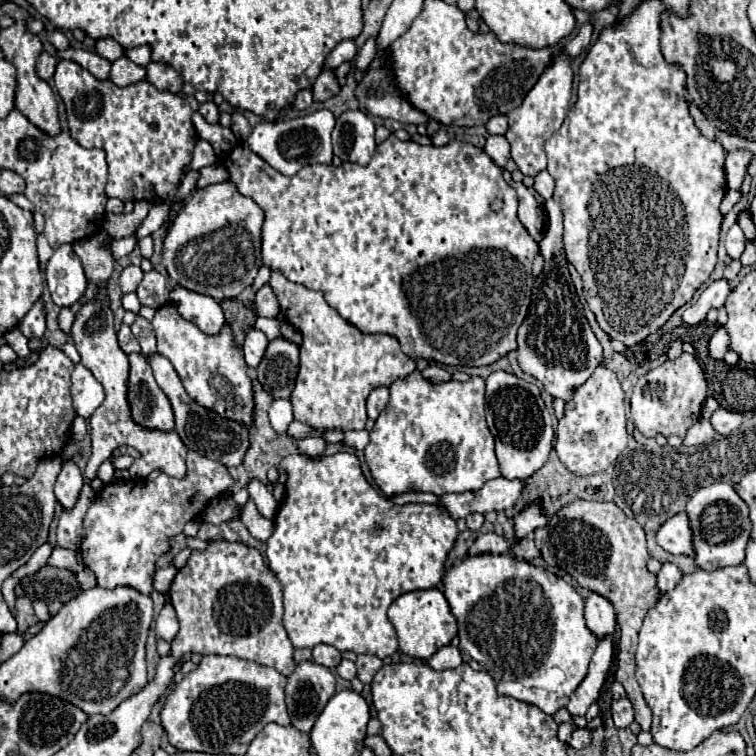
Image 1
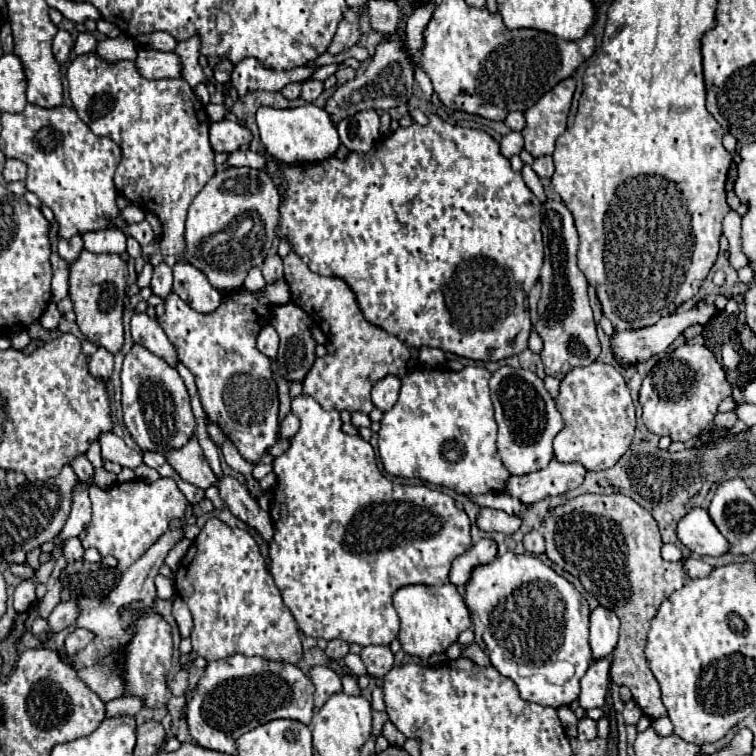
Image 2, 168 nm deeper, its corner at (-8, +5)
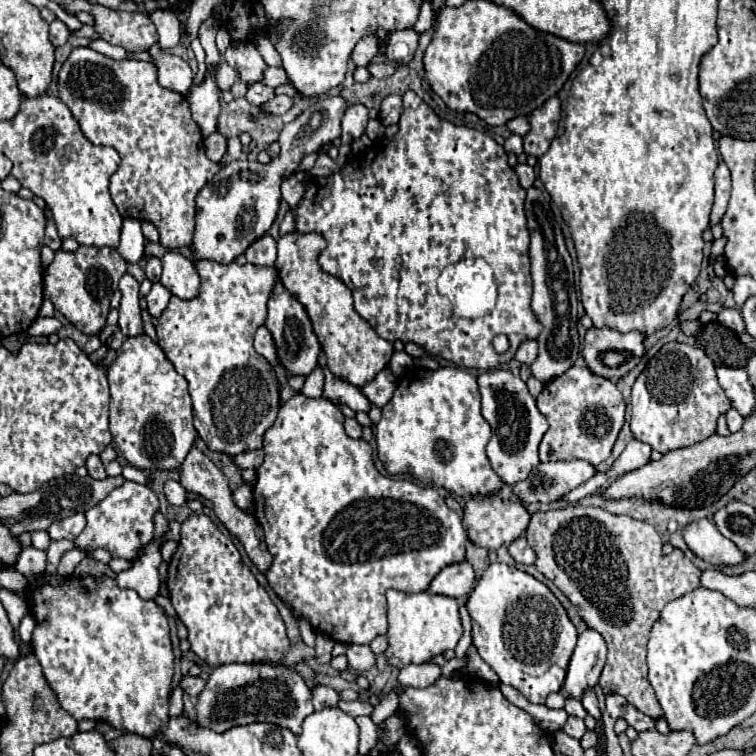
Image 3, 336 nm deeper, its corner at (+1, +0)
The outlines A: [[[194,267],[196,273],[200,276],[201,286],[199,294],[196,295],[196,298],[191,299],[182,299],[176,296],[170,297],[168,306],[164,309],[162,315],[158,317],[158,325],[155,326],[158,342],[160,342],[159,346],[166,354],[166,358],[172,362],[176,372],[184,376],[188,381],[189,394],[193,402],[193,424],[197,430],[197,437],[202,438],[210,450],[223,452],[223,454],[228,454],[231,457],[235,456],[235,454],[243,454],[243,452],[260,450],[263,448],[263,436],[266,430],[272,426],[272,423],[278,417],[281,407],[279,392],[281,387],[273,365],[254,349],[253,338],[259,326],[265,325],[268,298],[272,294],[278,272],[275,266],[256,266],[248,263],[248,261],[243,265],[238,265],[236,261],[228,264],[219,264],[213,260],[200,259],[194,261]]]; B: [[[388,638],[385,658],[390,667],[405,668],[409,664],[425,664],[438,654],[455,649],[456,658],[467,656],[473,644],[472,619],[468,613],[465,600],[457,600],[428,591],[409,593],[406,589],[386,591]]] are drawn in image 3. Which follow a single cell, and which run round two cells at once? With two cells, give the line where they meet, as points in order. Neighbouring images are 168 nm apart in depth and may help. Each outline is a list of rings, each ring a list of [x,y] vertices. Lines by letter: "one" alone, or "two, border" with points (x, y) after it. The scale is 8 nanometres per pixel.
A: one
B: two, border (460, 600), (458, 603), (458, 613), (462, 633), (455, 648)

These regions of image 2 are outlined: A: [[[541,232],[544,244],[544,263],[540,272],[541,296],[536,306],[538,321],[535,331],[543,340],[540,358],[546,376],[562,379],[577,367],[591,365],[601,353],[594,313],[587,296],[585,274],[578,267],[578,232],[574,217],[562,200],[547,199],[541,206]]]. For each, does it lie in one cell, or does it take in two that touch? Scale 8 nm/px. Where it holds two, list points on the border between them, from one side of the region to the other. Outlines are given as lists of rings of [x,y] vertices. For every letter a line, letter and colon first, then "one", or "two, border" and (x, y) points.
A: one

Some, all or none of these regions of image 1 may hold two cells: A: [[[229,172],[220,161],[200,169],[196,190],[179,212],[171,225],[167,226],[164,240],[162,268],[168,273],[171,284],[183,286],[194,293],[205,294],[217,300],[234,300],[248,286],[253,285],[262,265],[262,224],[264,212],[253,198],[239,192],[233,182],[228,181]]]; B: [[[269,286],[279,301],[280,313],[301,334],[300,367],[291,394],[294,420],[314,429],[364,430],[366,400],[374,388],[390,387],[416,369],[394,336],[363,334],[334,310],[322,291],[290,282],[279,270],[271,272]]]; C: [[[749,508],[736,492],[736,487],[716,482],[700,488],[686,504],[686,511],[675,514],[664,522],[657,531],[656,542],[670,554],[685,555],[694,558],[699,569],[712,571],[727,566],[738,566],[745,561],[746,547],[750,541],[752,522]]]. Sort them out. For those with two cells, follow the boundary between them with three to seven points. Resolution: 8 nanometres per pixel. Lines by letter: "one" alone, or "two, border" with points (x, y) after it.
A: two, border (227, 181), (218, 181), (196, 189)
B: one
C: two, border (686, 511), (689, 528), (692, 533), (693, 557)

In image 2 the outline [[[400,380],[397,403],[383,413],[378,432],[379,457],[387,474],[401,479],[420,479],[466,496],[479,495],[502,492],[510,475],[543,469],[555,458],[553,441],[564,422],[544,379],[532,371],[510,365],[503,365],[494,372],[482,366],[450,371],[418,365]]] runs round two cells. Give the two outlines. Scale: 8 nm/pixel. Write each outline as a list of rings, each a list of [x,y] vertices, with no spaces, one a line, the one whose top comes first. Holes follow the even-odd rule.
[[[416,366],[400,378],[401,388],[395,406],[383,413],[379,428],[379,457],[387,474],[401,479],[420,479],[462,493],[479,495],[502,492],[510,476],[496,445],[498,425],[490,398],[492,372],[482,366],[465,366],[462,371]]]
[[[503,365],[489,378],[490,398],[494,419],[498,425],[496,445],[510,475],[525,475],[549,466],[555,458],[553,441],[563,429],[564,422],[554,397],[549,394],[537,374],[523,368]]]

